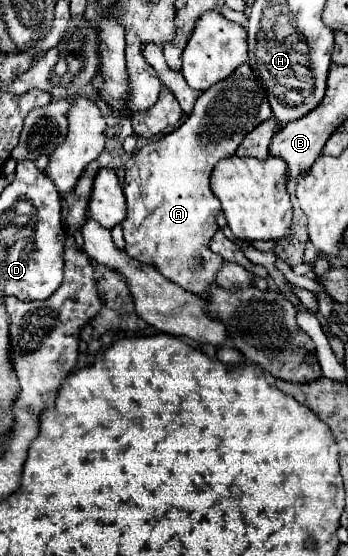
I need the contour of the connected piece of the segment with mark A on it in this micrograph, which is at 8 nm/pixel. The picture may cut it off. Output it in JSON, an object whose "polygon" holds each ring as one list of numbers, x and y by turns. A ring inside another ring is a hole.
{"polygon":[[243,63,233,75,207,89,195,101,191,115,179,129,171,131,159,141,151,141,133,151,129,161,125,163,123,179,123,193,127,199,127,219,121,223,125,233,125,253,139,263,153,265,165,279,177,283,181,289,205,295,209,287,215,285,215,275,225,263,223,259,219,259,219,255,209,251,209,241,219,229,215,217,221,211,221,203,211,191,211,171,217,161,233,157,243,137,269,117,273,117,273,111,267,95,249,63]]}

